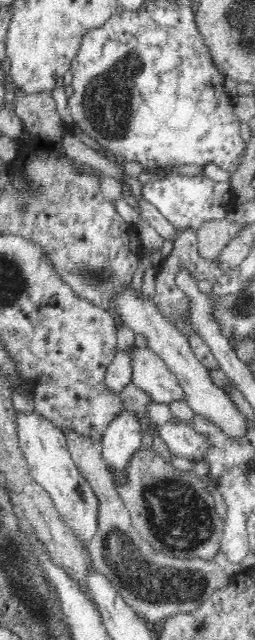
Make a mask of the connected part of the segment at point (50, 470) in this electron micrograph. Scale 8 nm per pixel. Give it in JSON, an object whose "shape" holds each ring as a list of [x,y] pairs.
{"shape":[[[35,410],[16,413],[16,429],[20,449],[33,479],[50,494],[61,518],[78,540],[89,543],[98,531],[99,503],[91,485],[83,479],[71,458],[64,432]]]}

